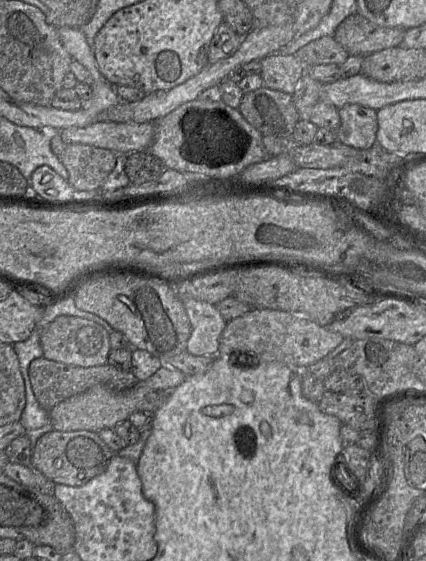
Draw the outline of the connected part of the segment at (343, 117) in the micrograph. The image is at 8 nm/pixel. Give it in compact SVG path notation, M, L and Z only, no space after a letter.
M346 104L338 109L338 141L357 149L369 149L376 144L377 110L360 104Z

